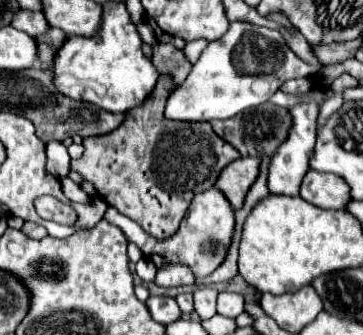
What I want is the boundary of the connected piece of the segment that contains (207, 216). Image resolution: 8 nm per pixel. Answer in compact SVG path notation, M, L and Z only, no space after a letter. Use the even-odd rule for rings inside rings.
M212 187L208 191L202 191L192 199L186 217L180 223L178 233L174 237L170 237L170 239L164 239L164 241L156 241L154 237L144 233L138 223L130 221L126 215L118 213L118 209L114 209L114 207L106 209L104 221L112 223L112 225L118 225L122 229L122 233L126 235L126 239L136 243L142 249L144 257L150 257L158 269L162 265L180 263L180 265L190 267L196 277L206 277L206 275L214 273L224 263L224 259L228 255L228 247L232 243L234 225L236 225L234 209L232 209L230 201L226 201L224 193L220 189L216 189L216 187Z

